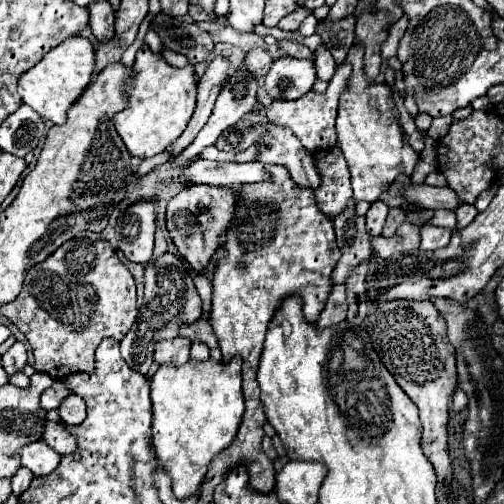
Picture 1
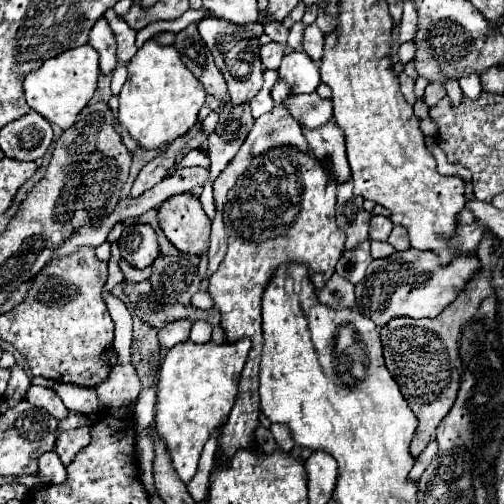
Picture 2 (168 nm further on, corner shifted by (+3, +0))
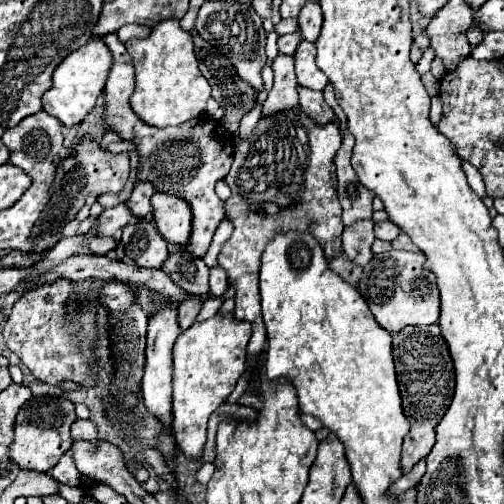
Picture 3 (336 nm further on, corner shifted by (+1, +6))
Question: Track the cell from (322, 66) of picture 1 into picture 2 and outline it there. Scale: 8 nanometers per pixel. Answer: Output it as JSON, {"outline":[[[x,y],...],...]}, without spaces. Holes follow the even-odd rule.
{"outline":[[[313,23],[305,29],[305,35],[303,35],[303,51],[315,61],[315,63],[321,63],[321,57],[323,57],[323,43],[325,43],[325,37],[323,33],[319,31],[319,27]]]}

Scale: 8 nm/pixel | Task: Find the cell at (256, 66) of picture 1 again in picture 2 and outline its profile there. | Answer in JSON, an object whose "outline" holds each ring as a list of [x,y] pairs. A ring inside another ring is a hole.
{"outline":[[[271,41],[269,45],[263,45],[263,47],[261,47],[261,63],[263,63],[265,69],[277,71],[283,55],[285,55],[285,47],[279,45],[279,43],[273,43],[273,41]]]}

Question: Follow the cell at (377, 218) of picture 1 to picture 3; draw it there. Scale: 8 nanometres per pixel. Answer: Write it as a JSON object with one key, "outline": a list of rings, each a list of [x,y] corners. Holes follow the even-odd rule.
{"outline":[[[383,221],[383,223],[377,223],[377,225],[375,225],[375,237],[377,237],[377,239],[393,241],[399,233],[401,233],[401,229],[399,229],[395,223],[391,223],[391,221]]]}

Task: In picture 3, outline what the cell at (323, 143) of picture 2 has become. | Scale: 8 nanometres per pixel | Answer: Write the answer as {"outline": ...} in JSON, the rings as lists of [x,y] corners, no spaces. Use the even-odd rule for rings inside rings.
{"outline":[[[299,85],[297,93],[299,93],[299,105],[301,105],[301,109],[305,113],[309,113],[309,117],[313,117],[313,121],[317,121],[319,125],[335,121],[339,125],[339,119],[335,117],[333,109],[325,103],[321,91],[311,91],[311,89],[305,89],[305,87]]]}

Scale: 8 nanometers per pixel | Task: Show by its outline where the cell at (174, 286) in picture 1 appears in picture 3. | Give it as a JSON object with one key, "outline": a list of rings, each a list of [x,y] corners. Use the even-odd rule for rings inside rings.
{"outline":[[[175,251],[163,265],[163,271],[189,295],[205,297],[209,293],[209,267],[203,259],[193,257],[187,251]]]}

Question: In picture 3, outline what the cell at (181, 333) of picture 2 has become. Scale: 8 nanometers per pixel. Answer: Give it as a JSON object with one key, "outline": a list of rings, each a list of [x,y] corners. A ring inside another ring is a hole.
{"outline":[[[189,297],[181,303],[181,307],[179,307],[179,327],[181,327],[181,331],[189,329],[195,323],[201,305],[203,305],[203,301],[199,297]]]}

